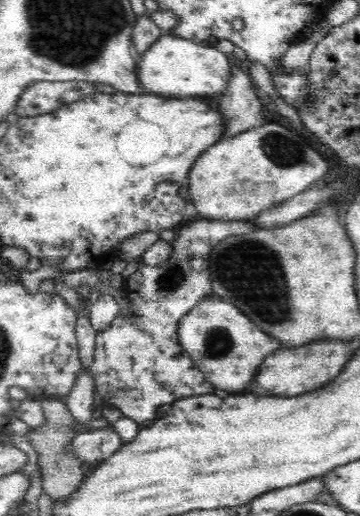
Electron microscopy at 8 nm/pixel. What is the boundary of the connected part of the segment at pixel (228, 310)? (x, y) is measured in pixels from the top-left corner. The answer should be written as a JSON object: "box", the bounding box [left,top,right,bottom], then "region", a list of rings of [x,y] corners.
{"box":[178,294,280,391],"region":[[[213,294],[194,305],[194,309],[180,319],[178,340],[183,352],[194,360],[206,381],[228,391],[244,389],[258,373],[262,361],[280,349],[280,341],[260,331],[233,302]]]}

